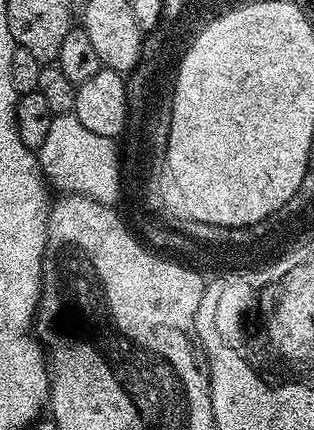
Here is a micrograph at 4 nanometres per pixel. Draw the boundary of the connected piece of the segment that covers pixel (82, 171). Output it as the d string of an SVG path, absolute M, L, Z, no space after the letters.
M72 112L54 115L50 132L43 145L37 149L37 156L46 180L54 190L59 189L58 192L68 194L72 189L77 189L99 199L111 199L117 191L115 153L109 137L86 129Z

